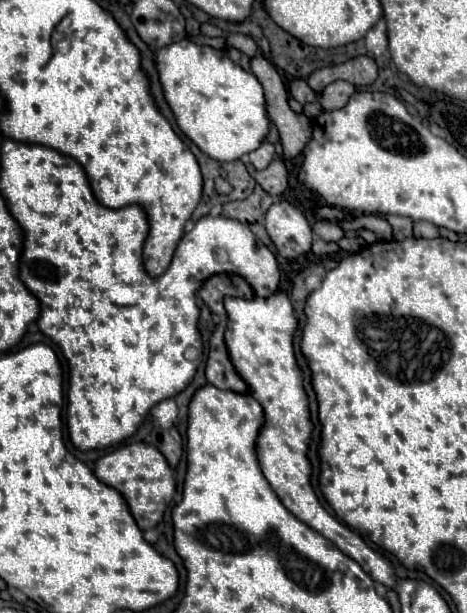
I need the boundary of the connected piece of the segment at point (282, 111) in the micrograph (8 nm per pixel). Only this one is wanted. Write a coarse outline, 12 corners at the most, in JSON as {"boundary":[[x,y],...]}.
{"boundary":[[251,59],[283,155],[299,155],[311,119],[287,105],[283,79],[267,59]]}

